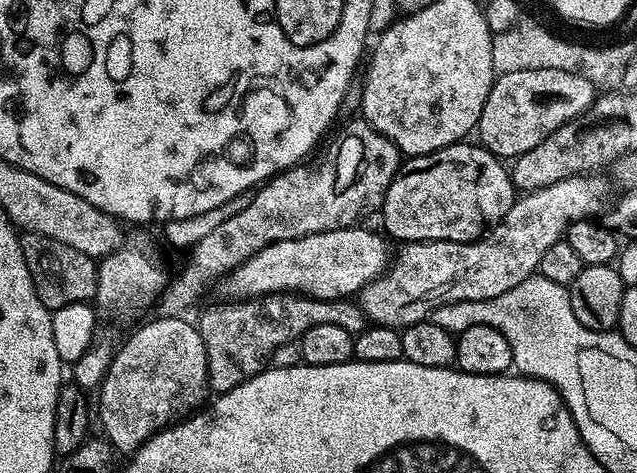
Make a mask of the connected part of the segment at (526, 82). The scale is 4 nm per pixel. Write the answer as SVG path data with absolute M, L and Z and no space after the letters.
M513 70L511 74L500 75L494 80L491 91L487 95L487 103L483 103L481 118L477 120L476 136L480 144L487 152L492 153L498 159L516 159L531 147L543 143L547 135L551 135L559 127L563 127L561 121L549 119L545 115L545 109L569 109L571 105L535 105L537 95L541 93L541 70L537 70L537 75L531 75L531 70L527 70L527 75L517 75Z

